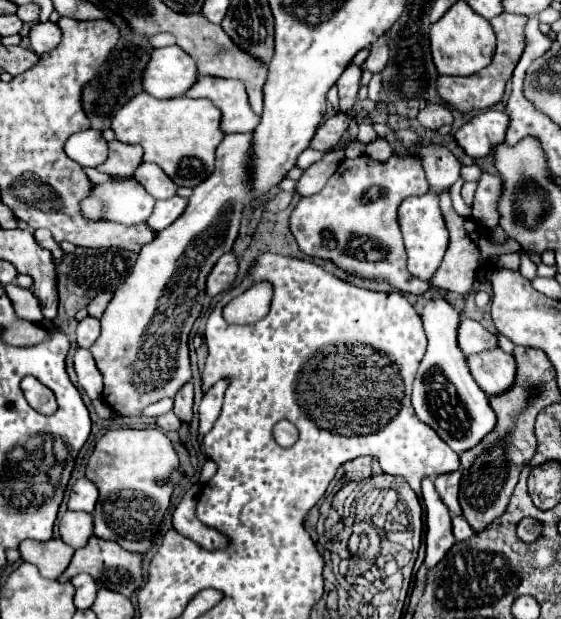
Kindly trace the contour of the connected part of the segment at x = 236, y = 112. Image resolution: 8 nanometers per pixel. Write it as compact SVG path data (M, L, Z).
M198 76L196 84L184 94L188 98L208 98L220 112L220 130L228 132L248 132L260 122L248 106L248 96L240 80L226 80L216 76Z

